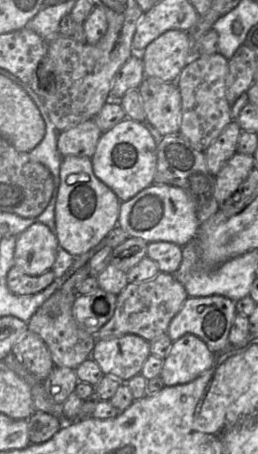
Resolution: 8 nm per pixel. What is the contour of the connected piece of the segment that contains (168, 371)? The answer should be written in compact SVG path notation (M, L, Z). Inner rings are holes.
M187 333L172 343L159 376L165 386L189 383L209 369L213 362L214 353L204 341Z

